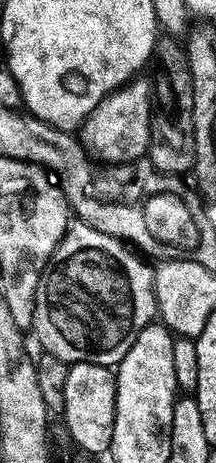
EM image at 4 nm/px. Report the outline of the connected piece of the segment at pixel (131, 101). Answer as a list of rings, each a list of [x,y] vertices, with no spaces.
[[[137,76],[108,94],[104,100],[85,118],[79,128],[79,141],[90,158],[101,164],[120,166],[133,163],[137,158],[149,153],[151,125],[149,117],[153,114],[153,90],[145,76]]]

